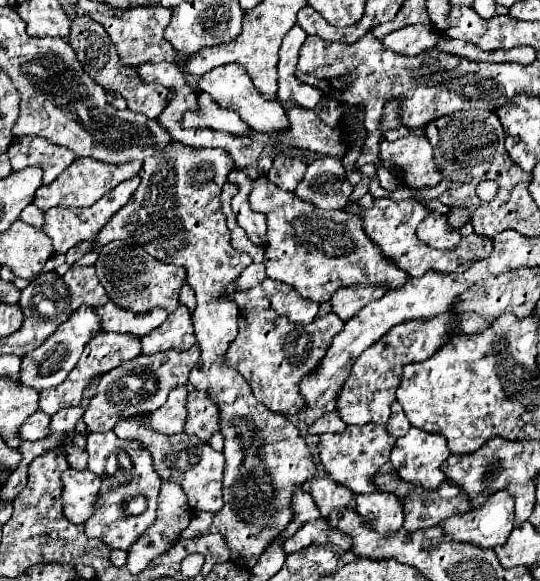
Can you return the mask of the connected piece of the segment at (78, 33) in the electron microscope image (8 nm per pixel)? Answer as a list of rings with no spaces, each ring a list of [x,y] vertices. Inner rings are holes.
[[[74,17],[72,19],[72,27],[70,27],[70,37],[68,37],[70,47],[76,51],[76,57],[84,69],[84,73],[88,73],[98,85],[102,85],[106,91],[114,91],[118,95],[122,95],[128,101],[128,109],[136,111],[136,113],[144,113],[146,117],[156,119],[166,103],[166,87],[162,85],[146,85],[146,81],[142,81],[142,77],[138,77],[136,67],[126,67],[120,63],[120,57],[116,53],[114,43],[110,41],[106,29],[100,23],[94,23],[94,19],[90,17]]]

